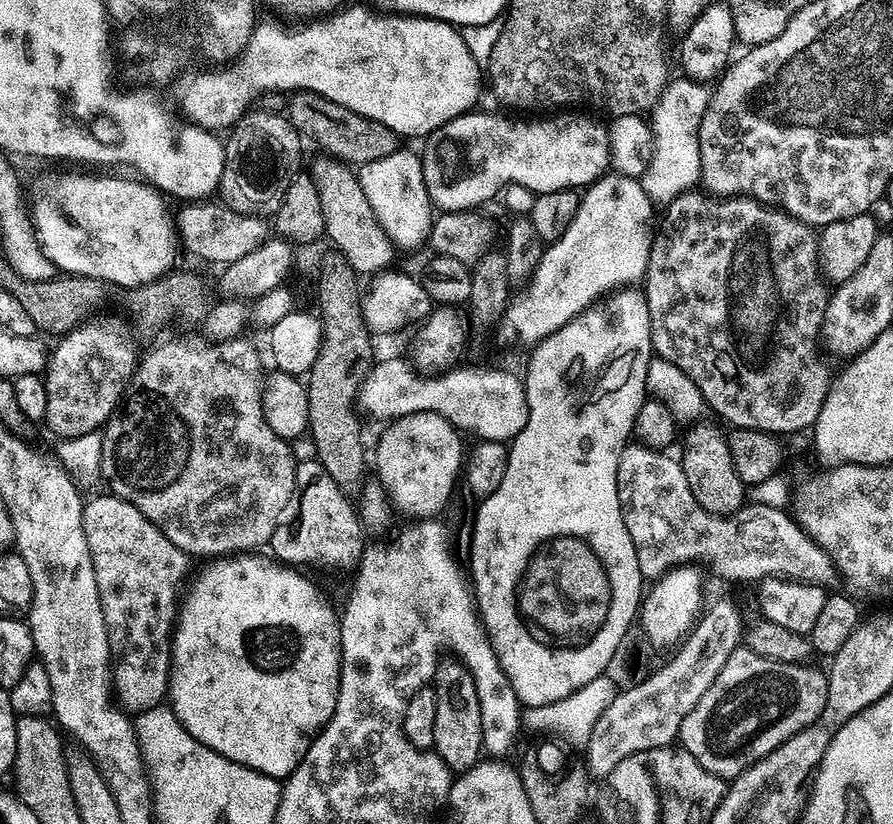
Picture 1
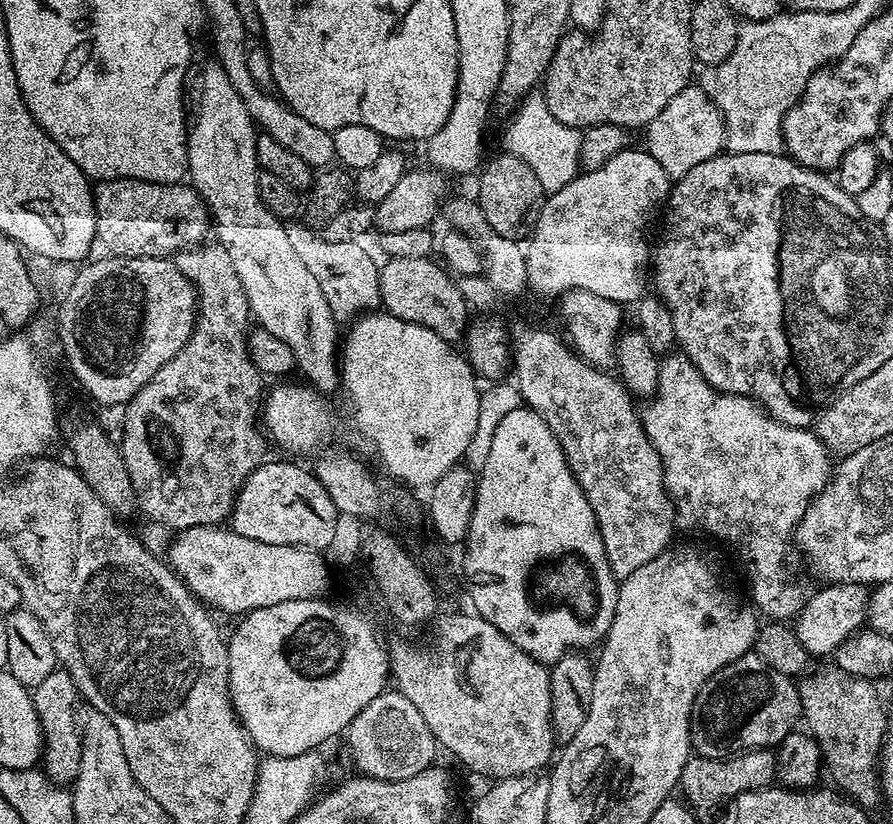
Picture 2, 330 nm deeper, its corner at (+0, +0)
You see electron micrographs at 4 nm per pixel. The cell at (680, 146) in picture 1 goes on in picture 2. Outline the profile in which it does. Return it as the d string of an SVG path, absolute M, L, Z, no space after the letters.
M795 10L785 14L777 14L768 20L750 20L739 25L736 44L729 56L718 64L709 65L705 70L701 80L698 80L699 87L715 102L715 106L724 118L725 145L727 151L734 153L742 152L784 152L784 135L782 134L782 122L784 116L800 101L800 95L804 93L804 88L810 82L812 73L804 68L804 12Z

